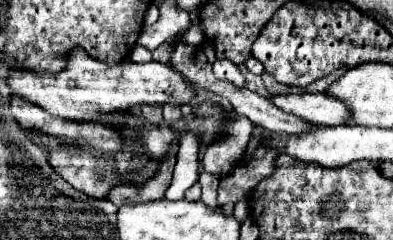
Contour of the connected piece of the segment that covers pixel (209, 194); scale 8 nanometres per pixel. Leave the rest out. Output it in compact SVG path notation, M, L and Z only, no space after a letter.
M201 172L201 178L199 178L201 186L203 186L203 196L201 200L209 206L209 208L217 208L217 202L215 202L215 196L217 196L217 186L219 186L219 178L209 174L209 172Z

